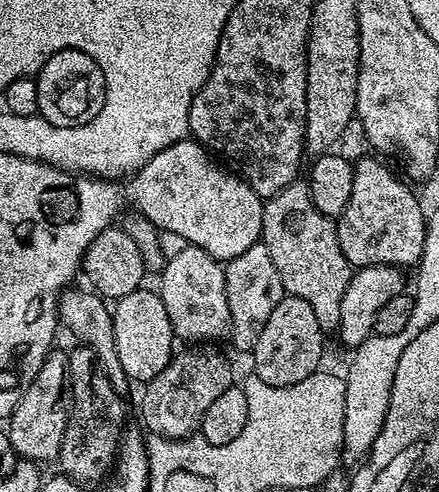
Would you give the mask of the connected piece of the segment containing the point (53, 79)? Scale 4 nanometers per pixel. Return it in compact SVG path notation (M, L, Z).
M67 48L54 54L45 62L42 70L36 73L34 79L38 86L39 115L65 130L93 120L106 102L106 78L98 62L94 62L90 54L82 54L82 50Z

